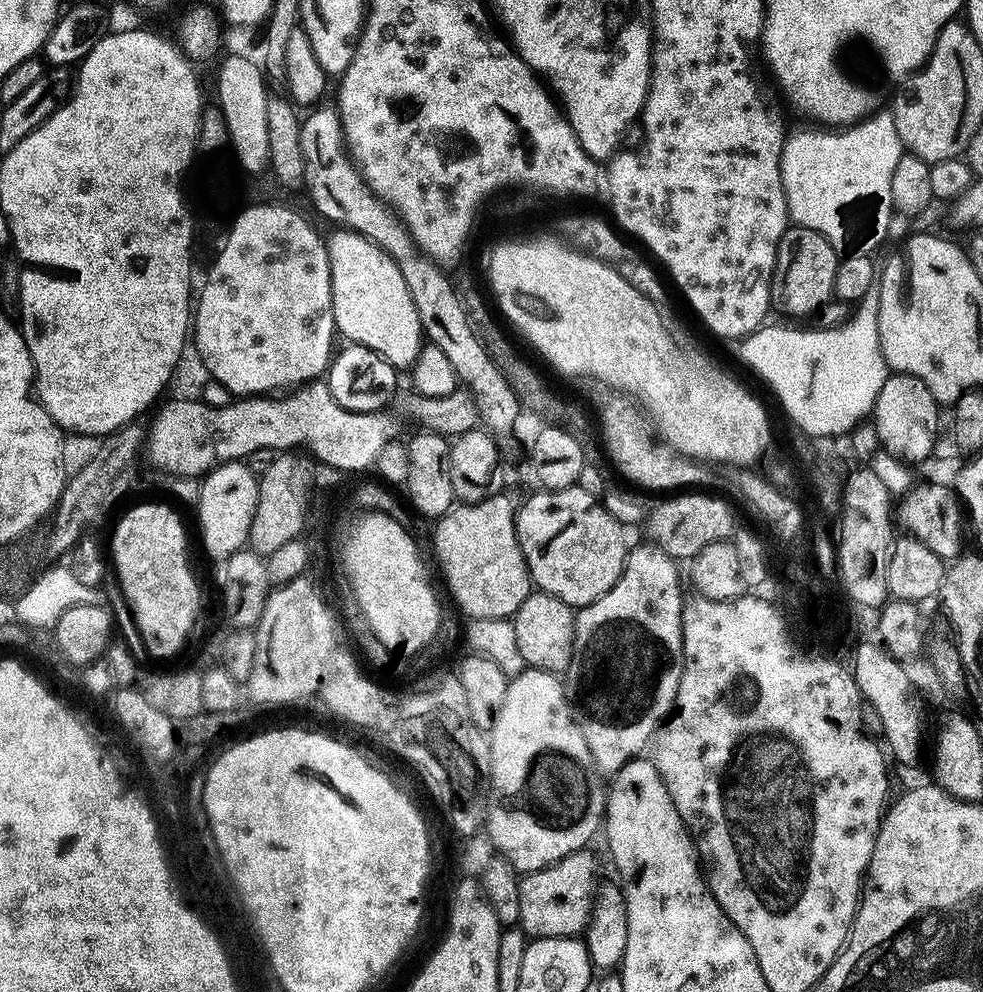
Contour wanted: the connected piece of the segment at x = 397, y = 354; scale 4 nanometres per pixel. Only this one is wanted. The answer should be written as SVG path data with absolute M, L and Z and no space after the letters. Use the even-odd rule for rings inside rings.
M343 230L327 237L328 261L332 271L332 313L336 319L336 330L345 341L360 344L363 348L374 350L383 356L393 368L408 369L415 365L421 351L422 325L412 292L406 286L406 278L400 272L395 260L386 255L373 240L361 236L353 230Z

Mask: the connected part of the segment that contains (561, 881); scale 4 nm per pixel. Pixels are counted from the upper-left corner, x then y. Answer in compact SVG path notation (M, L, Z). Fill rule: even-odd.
M588 850L575 852L561 864L553 864L551 868L543 868L520 880L519 927L523 928L525 936L539 940L576 938L587 929L598 891L596 875L600 872L590 853ZM544 900L548 900L548 904L544 904Z

